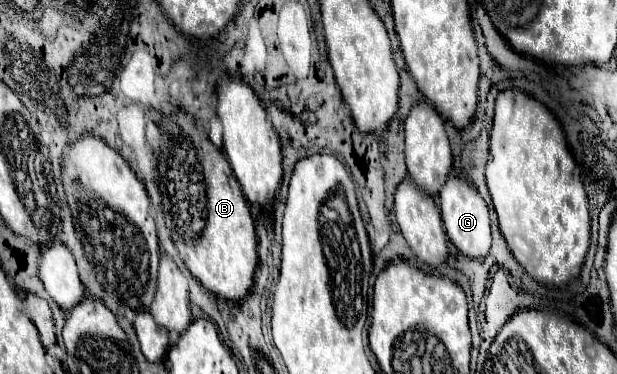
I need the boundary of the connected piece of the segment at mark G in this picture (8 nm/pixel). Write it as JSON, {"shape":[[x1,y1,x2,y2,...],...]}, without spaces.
{"shape":[[449,176,443,190,439,192,439,210,447,236,455,244,455,248,467,258,483,260,491,248,491,230,489,230,489,210,477,188,461,180,459,176]]}

